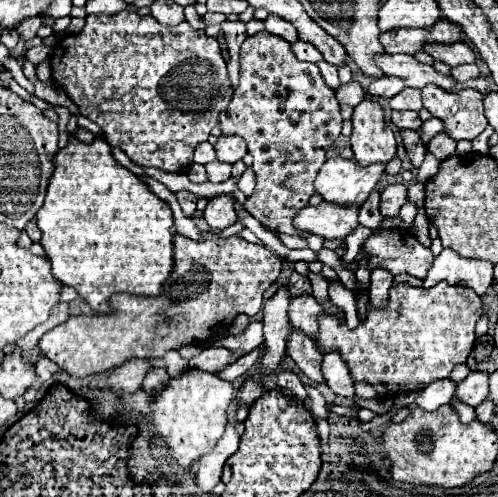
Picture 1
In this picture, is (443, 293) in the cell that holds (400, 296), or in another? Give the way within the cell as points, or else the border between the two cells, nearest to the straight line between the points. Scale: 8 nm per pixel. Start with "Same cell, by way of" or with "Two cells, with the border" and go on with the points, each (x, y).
Same cell, by way of (420, 302)

